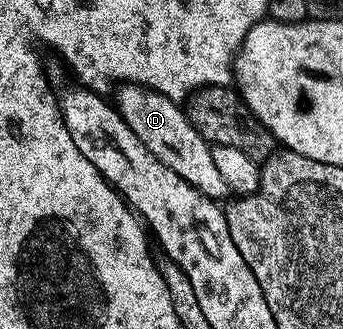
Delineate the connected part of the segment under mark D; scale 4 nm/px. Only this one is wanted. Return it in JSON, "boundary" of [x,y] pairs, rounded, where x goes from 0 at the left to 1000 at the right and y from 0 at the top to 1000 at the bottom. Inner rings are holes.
{"boundary":[[[359,252],[341,274],[332,307],[356,362],[469,498],[618,608],[650,608],[644,602],[668,590],[650,538],[621,498],[615,441],[563,386],[516,304],[402,252]]]}

